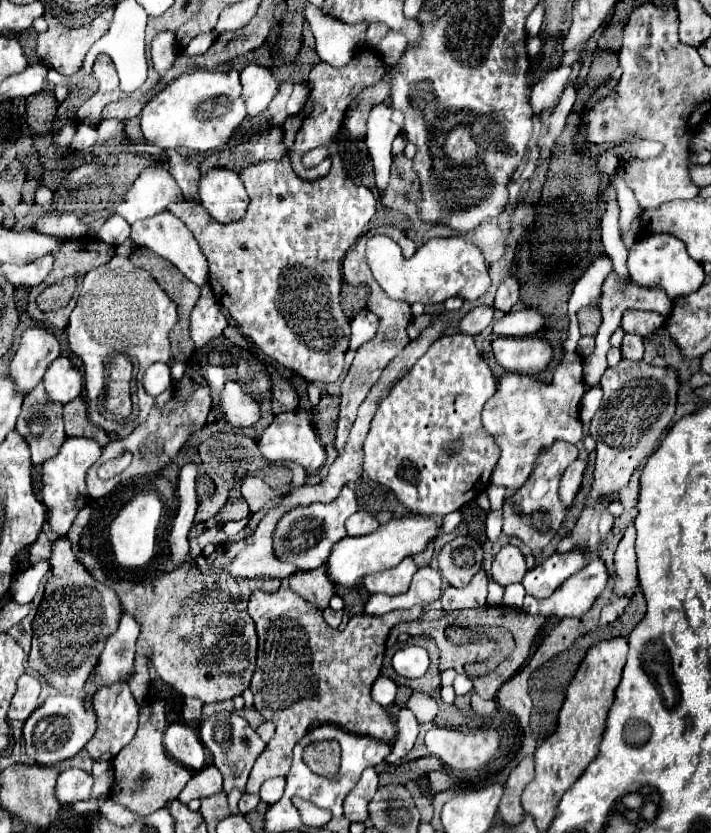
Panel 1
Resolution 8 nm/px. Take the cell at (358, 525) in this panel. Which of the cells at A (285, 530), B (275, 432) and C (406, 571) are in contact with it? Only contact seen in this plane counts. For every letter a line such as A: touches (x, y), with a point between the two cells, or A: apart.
A: touches (346, 521)
B: apart
C: apart

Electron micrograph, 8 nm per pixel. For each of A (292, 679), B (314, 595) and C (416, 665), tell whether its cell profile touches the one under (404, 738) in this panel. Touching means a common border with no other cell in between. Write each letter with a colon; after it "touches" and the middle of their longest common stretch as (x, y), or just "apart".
A: touches (394, 731)
B: apart
C: apart

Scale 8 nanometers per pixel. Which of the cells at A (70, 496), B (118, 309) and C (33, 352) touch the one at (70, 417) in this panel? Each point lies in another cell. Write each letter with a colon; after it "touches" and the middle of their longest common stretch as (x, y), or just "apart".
A: touches (87, 437)
B: touches (87, 405)
C: apart

